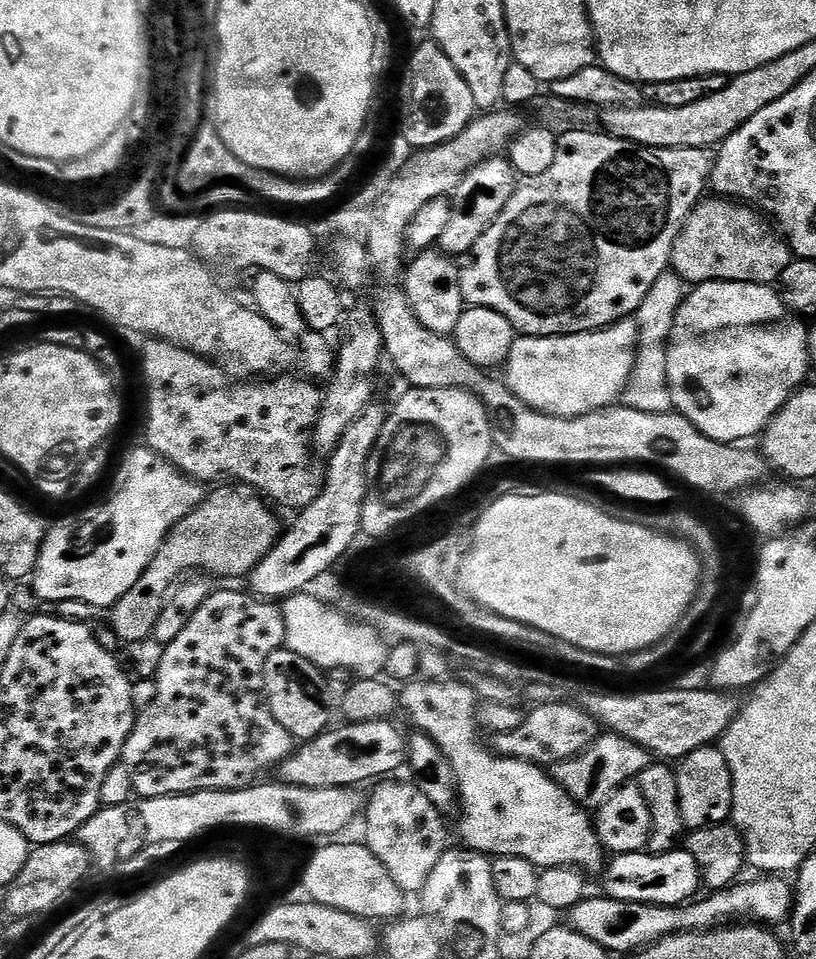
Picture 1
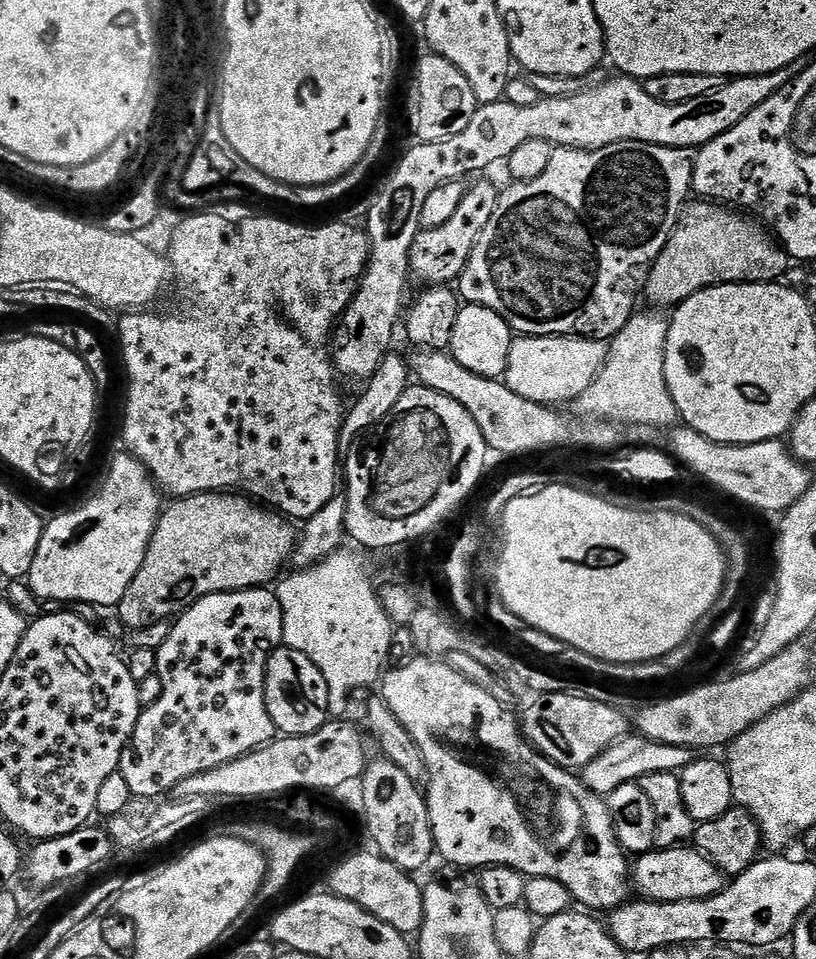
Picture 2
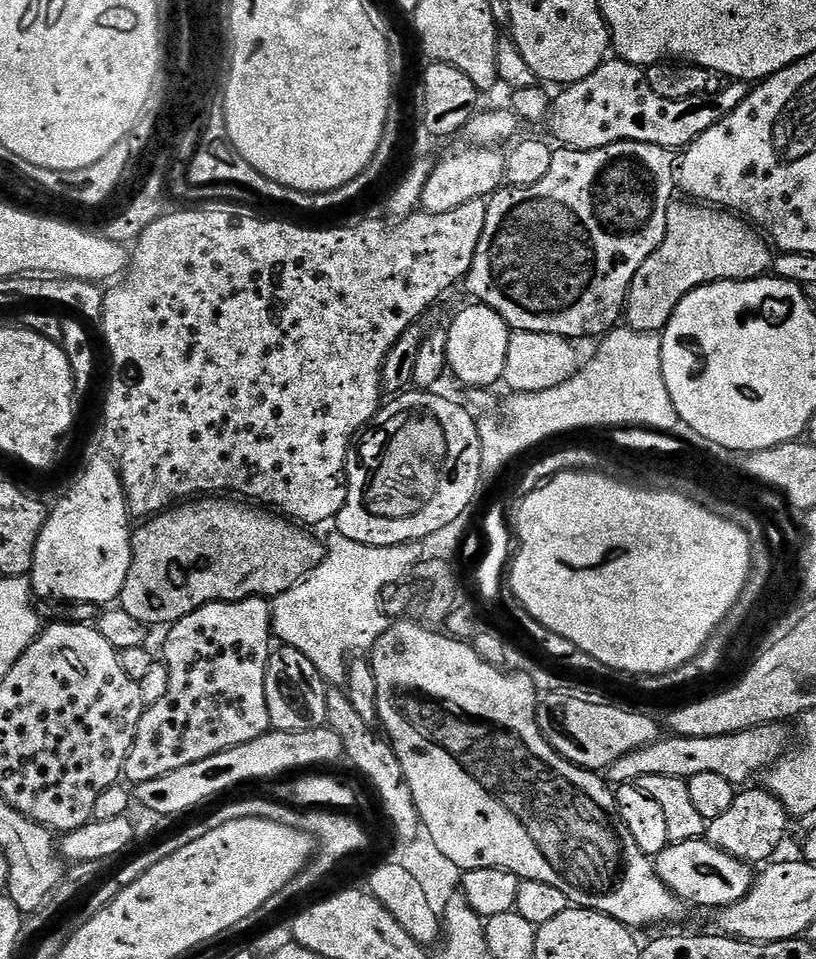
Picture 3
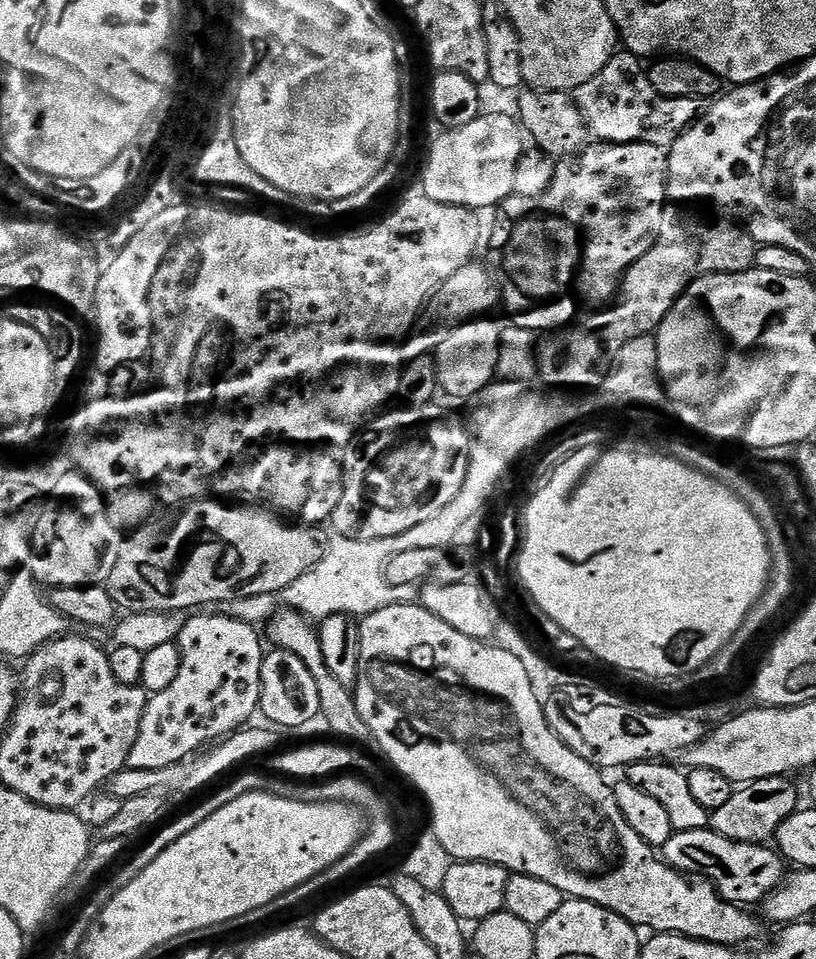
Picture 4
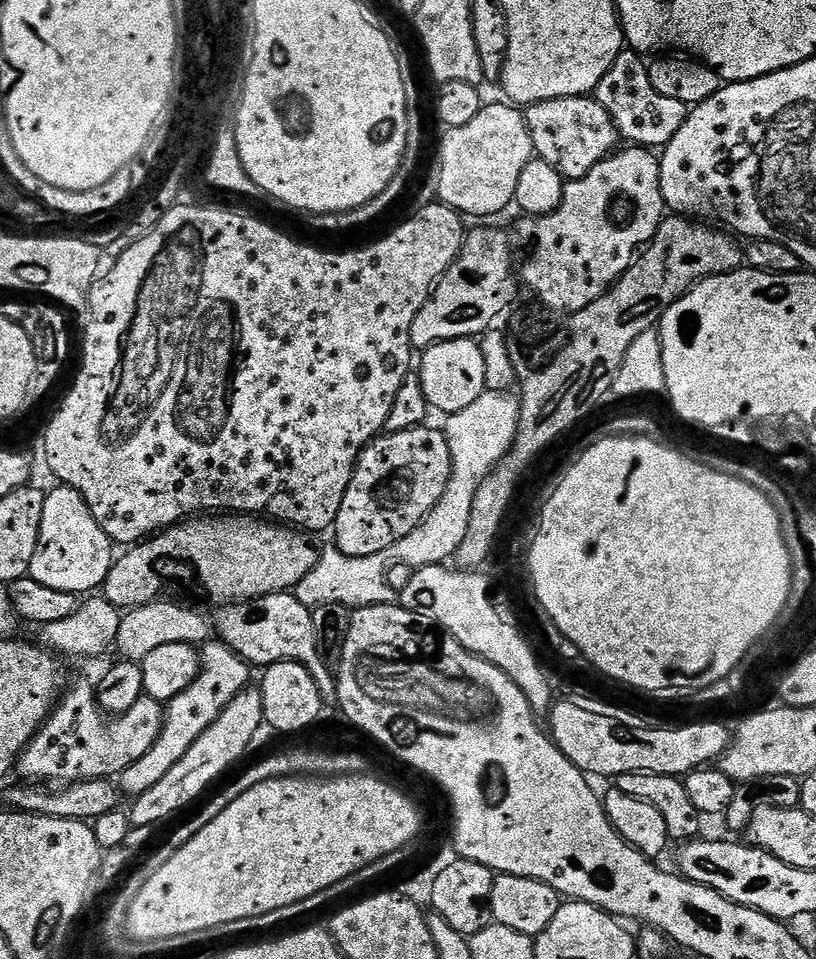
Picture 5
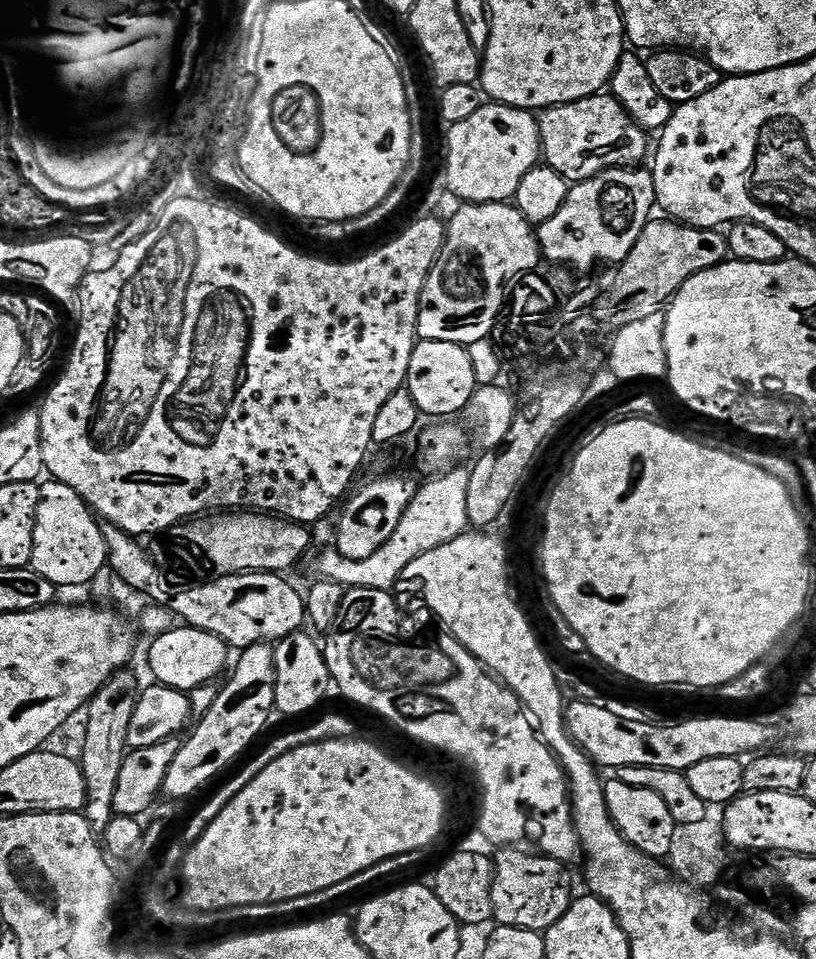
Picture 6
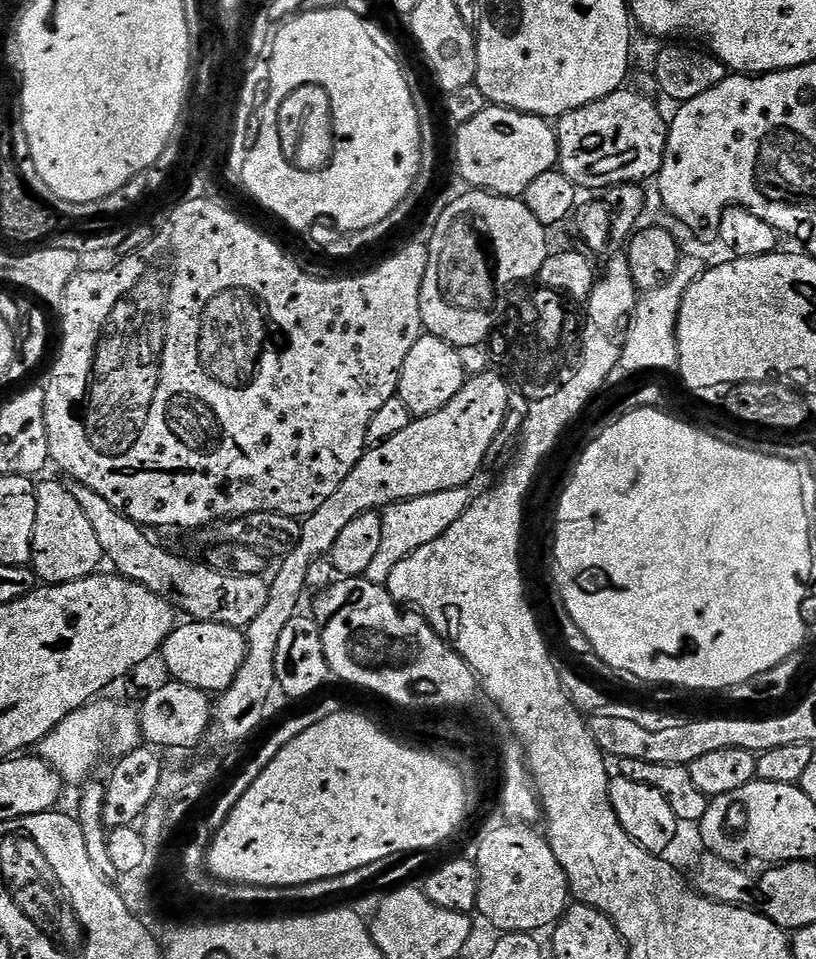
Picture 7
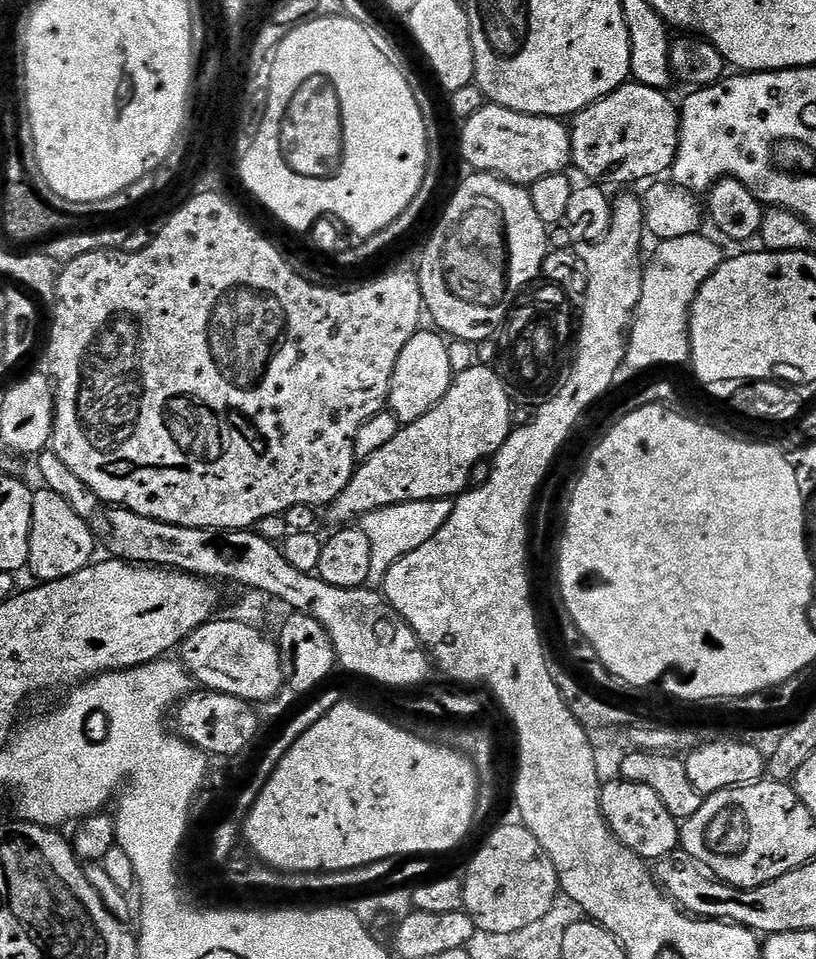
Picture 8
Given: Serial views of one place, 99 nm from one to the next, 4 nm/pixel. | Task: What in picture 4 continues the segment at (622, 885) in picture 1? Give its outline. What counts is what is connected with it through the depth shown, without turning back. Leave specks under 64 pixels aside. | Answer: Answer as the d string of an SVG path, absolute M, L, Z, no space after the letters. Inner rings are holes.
M708 828L693 832L673 832L664 844L662 859L675 872L707 882L716 889L721 900L737 906L752 906L748 904L756 903L759 905L786 879L785 861L771 847L733 842Z

